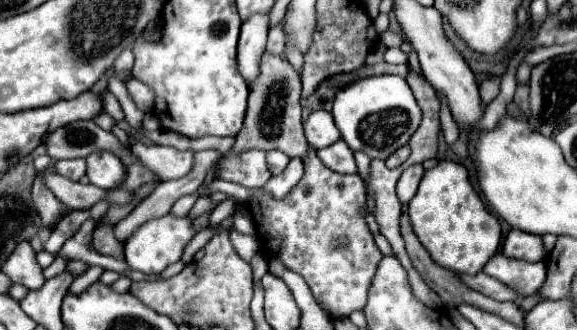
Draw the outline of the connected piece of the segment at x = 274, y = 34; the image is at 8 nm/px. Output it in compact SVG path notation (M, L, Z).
M282 20L282 22L278 22L276 26L270 28L266 50L276 52L276 54L282 54L284 52L284 44L286 44L286 36L284 36L284 20Z

